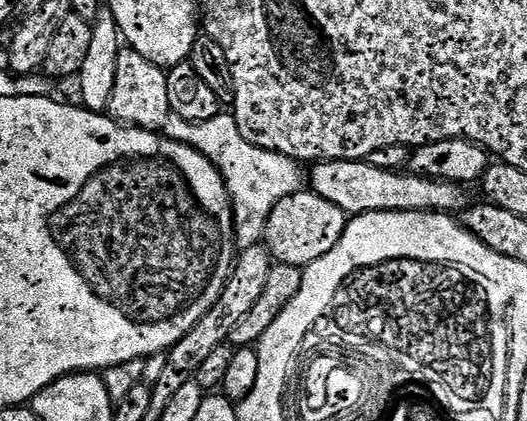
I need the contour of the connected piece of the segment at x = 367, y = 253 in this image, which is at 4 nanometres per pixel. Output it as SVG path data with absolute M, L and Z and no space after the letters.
M374 211L348 218L341 241L325 253L325 263L335 263L349 251L359 253L359 263L375 263L375 259L387 259L387 255L419 255L419 259L451 259L451 263L471 263L479 267L487 279L495 276L495 251L489 249L473 233L463 228L458 218L447 213L433 211Z

